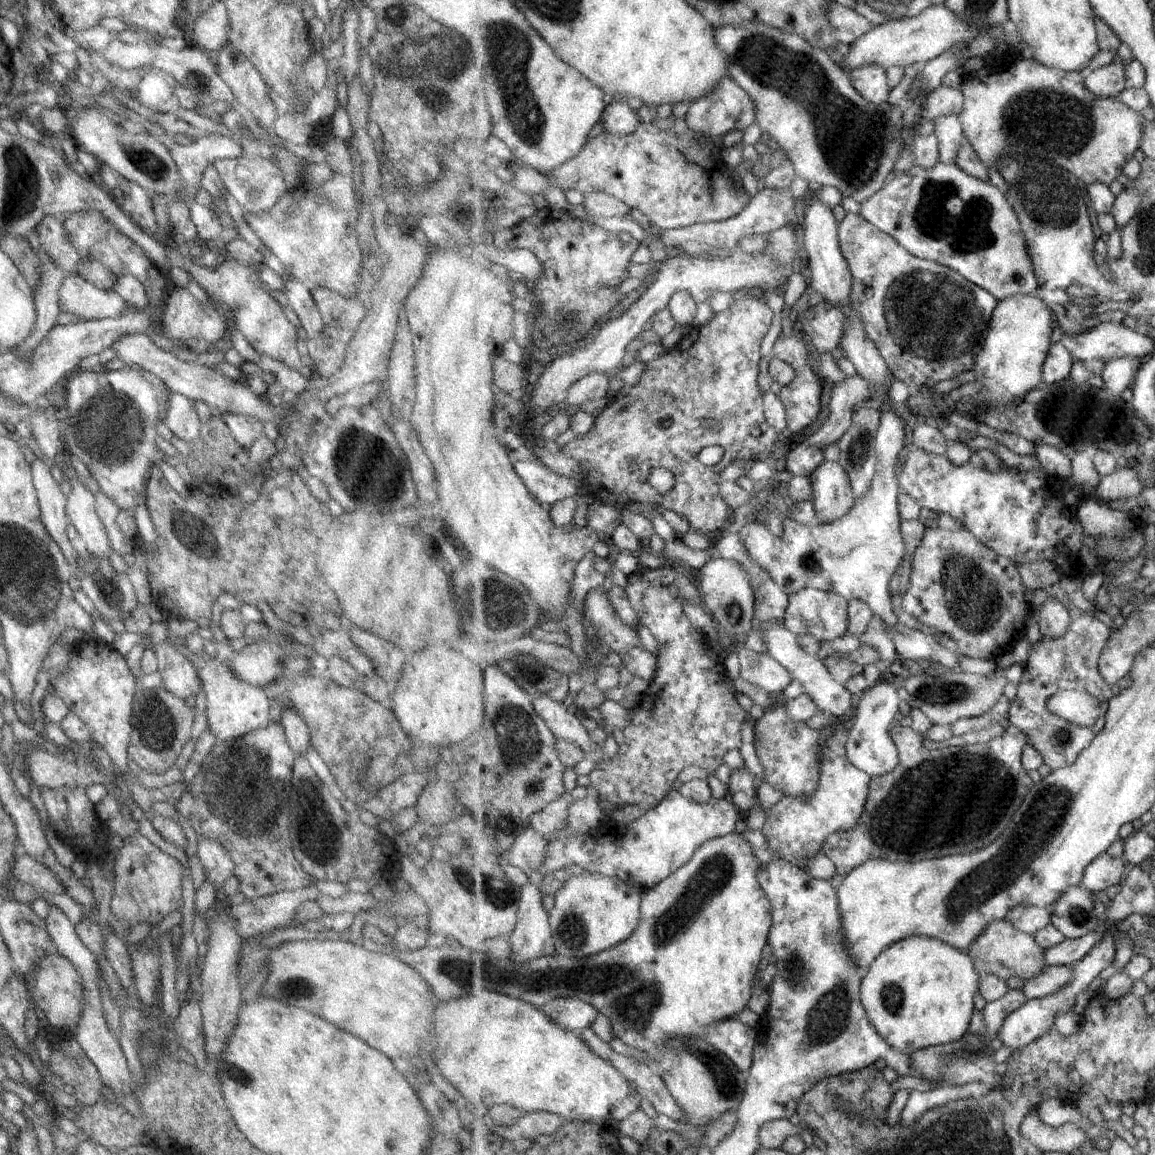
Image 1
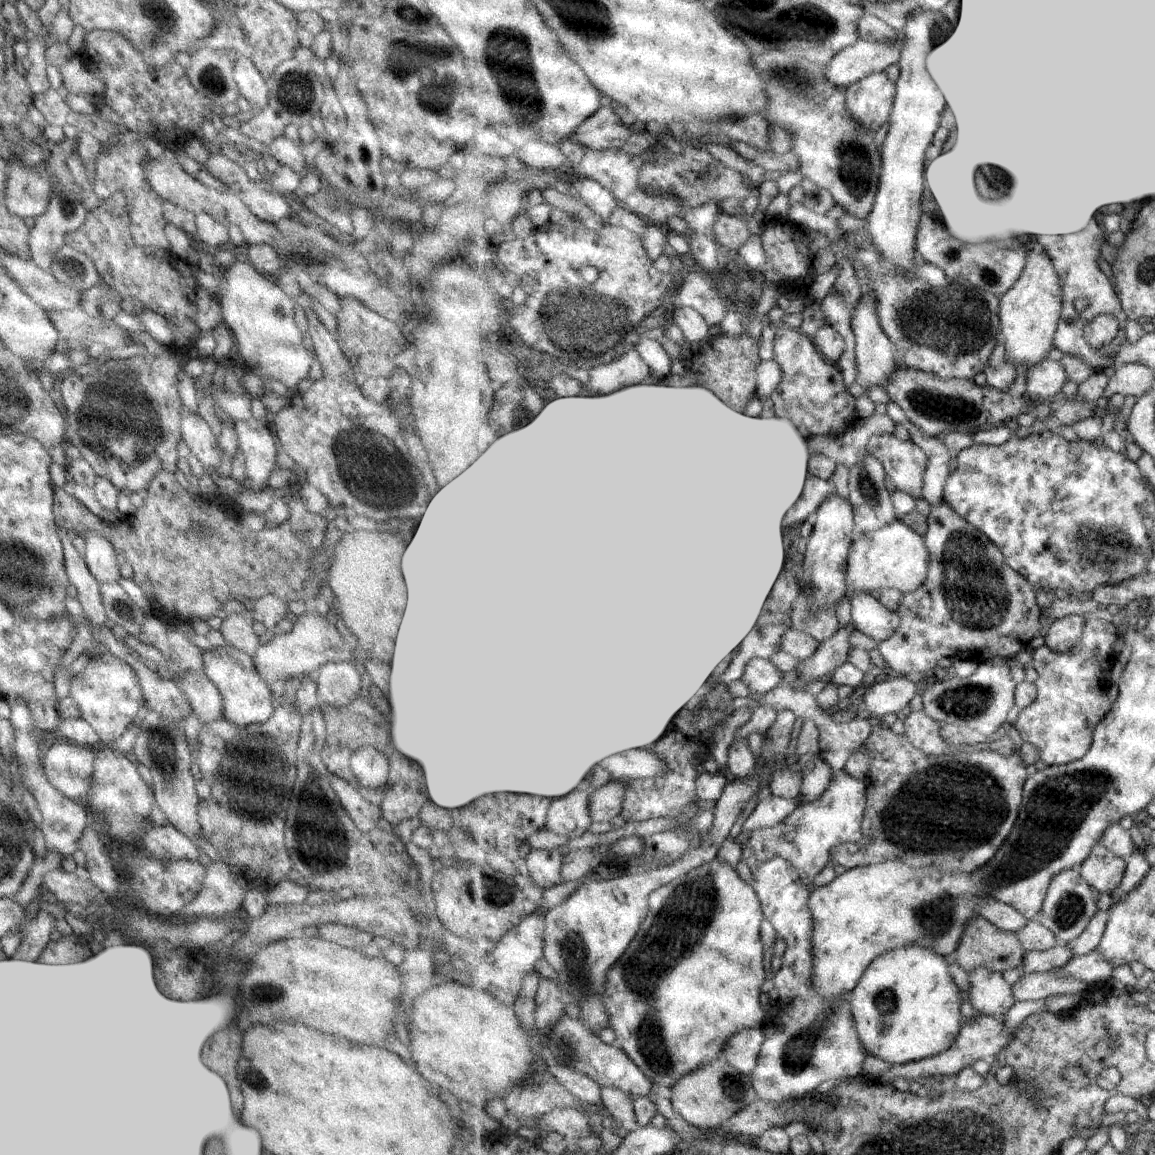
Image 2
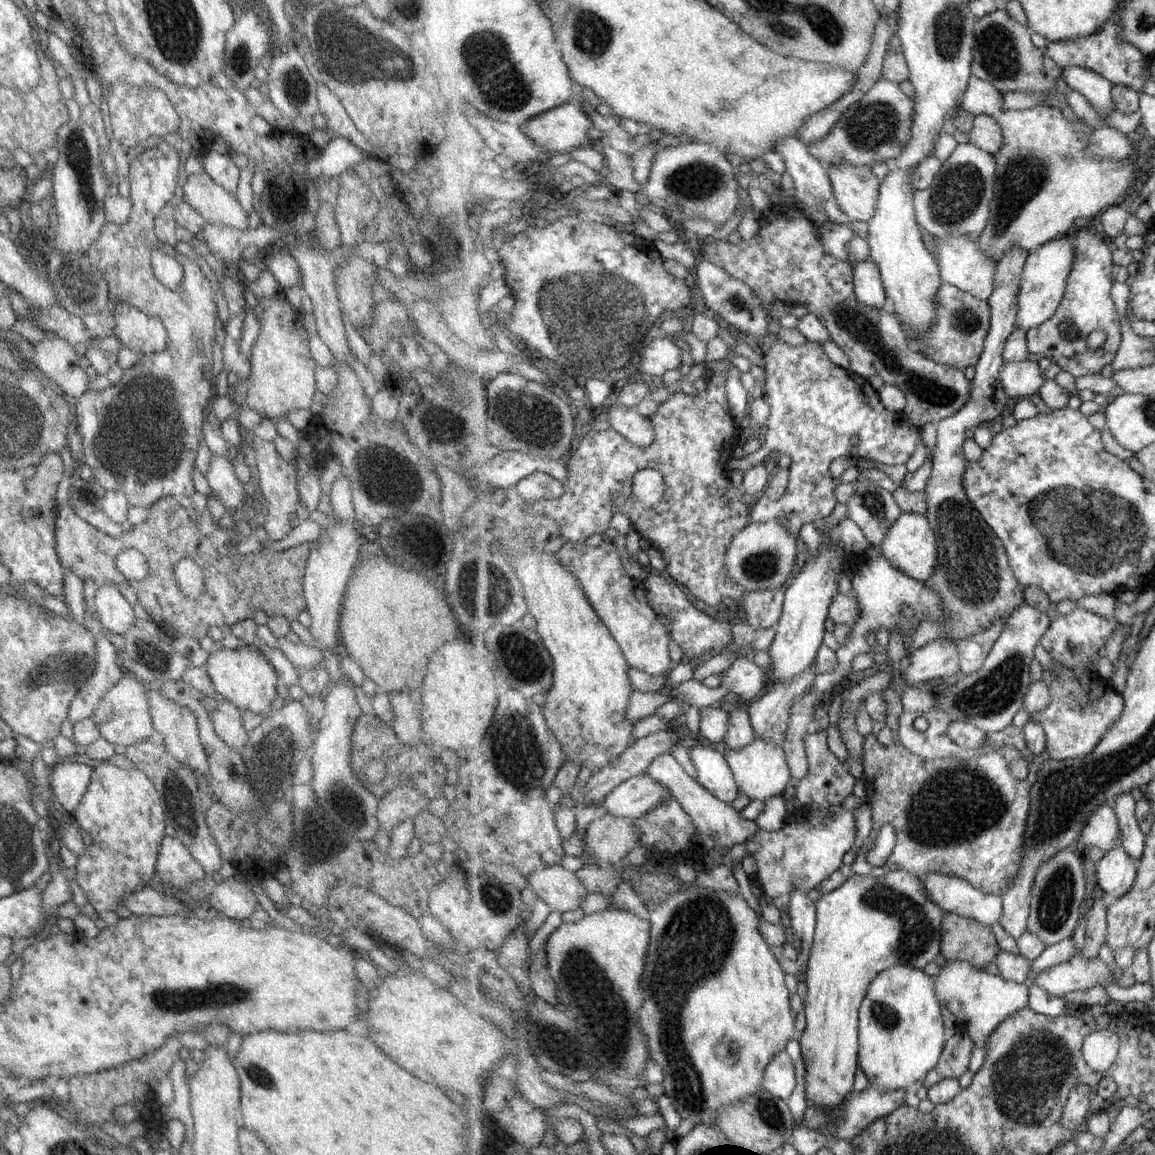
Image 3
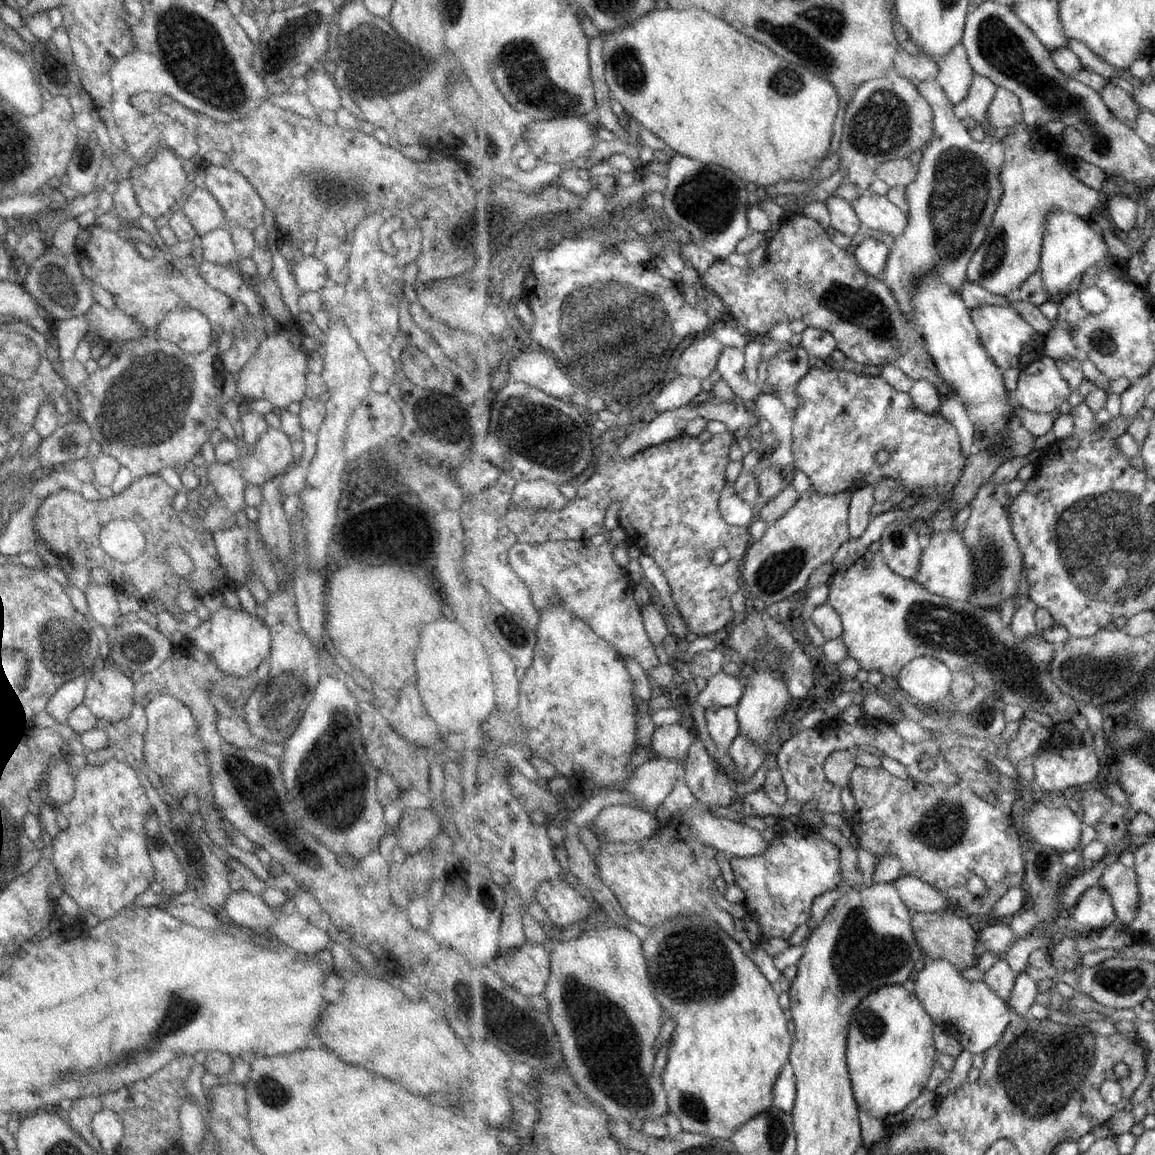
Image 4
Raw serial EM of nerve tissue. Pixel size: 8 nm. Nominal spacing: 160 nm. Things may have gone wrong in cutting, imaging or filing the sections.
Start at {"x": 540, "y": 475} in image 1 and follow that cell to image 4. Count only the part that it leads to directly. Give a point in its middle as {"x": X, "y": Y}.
{"x": 539, "y": 495}

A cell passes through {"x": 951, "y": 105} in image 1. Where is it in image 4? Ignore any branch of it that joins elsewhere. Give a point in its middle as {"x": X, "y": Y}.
{"x": 1008, "y": 109}

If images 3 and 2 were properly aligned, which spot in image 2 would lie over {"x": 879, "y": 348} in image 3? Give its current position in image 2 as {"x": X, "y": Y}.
{"x": 883, "y": 357}

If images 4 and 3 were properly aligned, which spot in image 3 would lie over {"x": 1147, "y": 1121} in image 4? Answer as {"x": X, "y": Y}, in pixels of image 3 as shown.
{"x": 1138, "y": 1115}

